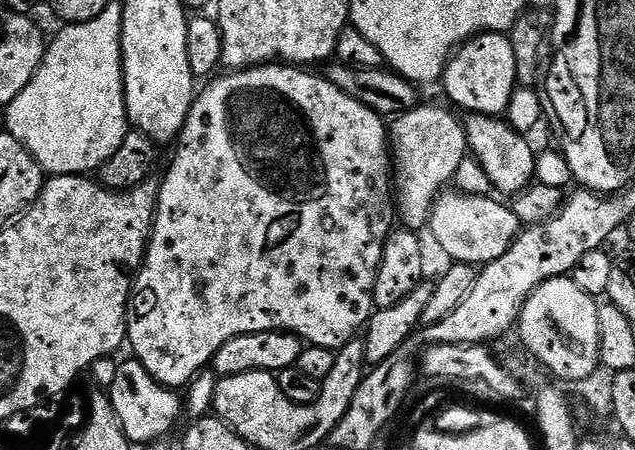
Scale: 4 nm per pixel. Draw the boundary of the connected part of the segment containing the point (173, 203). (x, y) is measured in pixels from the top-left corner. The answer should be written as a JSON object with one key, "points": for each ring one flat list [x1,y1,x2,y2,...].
{"points":[[292,64,250,66,247,70,225,73,225,78,213,77,205,85,209,86,195,95,192,111,174,146,176,155,164,174,164,183,161,181,158,186,156,221,148,236,144,265,135,275,128,303,127,345,132,345,135,361,140,362,142,368,146,368,146,372,150,372,150,376,163,386,187,387,211,363,222,344,254,332,284,330,288,334,297,334,307,345,340,350,367,327,374,313,372,289,376,287,376,273,384,245,398,218,394,201,394,170,390,165,390,134,381,115,342,92,327,77,315,78,304,70,307,69]]}

